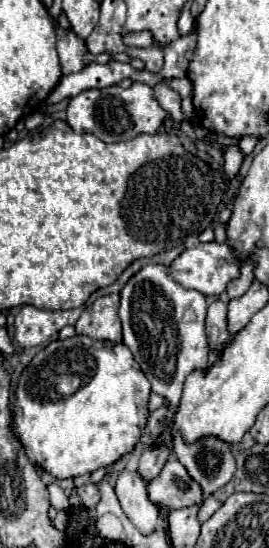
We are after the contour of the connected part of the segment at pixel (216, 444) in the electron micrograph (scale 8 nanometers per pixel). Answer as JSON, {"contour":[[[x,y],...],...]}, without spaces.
{"contour":[[[176,432],[172,438],[172,448],[190,476],[202,486],[204,498],[222,488],[234,476],[236,462],[232,450],[218,438],[202,438],[194,444],[186,444]]]}

